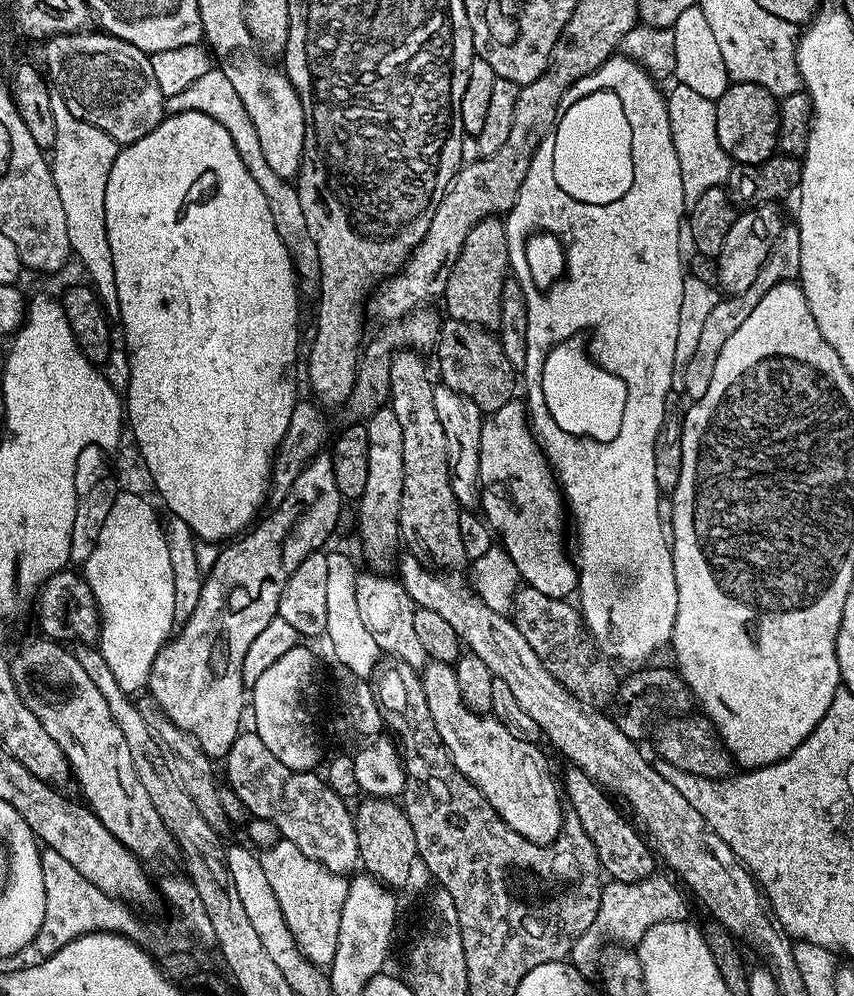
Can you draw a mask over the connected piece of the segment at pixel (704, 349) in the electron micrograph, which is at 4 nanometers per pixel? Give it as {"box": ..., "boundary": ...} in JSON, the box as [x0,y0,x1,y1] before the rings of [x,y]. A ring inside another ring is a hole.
{"box":[682,222,802,401],"boundary":[[[792,222],[785,223],[777,234],[775,242],[772,243],[772,249],[766,262],[762,262],[762,266],[758,270],[758,278],[754,278],[754,282],[750,282],[750,287],[742,290],[742,294],[722,298],[718,302],[718,306],[714,306],[714,311],[709,315],[702,334],[698,337],[698,350],[694,350],[694,358],[690,358],[690,362],[686,366],[686,378],[682,391],[688,395],[689,401],[702,398],[702,394],[706,394],[706,386],[710,386],[710,378],[714,378],[714,362],[718,358],[722,346],[726,346],[726,338],[730,338],[730,334],[734,334],[734,330],[738,330],[738,326],[742,326],[742,322],[746,322],[750,310],[754,310],[754,306],[758,306],[758,302],[762,302],[762,294],[766,294],[774,286],[787,284],[799,277],[802,266],[801,250],[799,227]]]}

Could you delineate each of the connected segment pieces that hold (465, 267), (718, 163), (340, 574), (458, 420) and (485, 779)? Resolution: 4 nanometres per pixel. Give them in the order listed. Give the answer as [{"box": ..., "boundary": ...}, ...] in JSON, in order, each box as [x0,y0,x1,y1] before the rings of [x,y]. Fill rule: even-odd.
[{"box":[442,216,509,329],"boundary":[[[488,216],[470,234],[448,271],[448,281],[444,287],[442,303],[448,307],[447,315],[453,320],[478,324],[481,328],[491,329],[500,322],[500,299],[505,280],[509,279],[508,247],[504,220]]]},{"box":[667,83,734,210],"boundary":[[[675,83],[673,89],[667,93],[667,114],[670,118],[671,138],[674,140],[674,150],[677,151],[678,164],[681,167],[683,200],[685,209],[691,210],[698,198],[712,188],[725,185],[729,178],[734,161],[726,154],[724,147],[718,142],[717,136],[717,112],[715,101],[706,99],[697,94],[690,87]]]},{"box":[326,551,382,678],"boundary":[[[329,551],[326,555],[326,641],[332,647],[332,652],[336,655],[336,664],[341,668],[349,668],[354,674],[365,678],[371,677],[375,673],[377,664],[382,659],[382,653],[378,642],[374,642],[370,630],[366,630],[366,625],[362,622],[362,617],[358,615],[358,602],[354,599],[354,582],[358,575],[357,569],[352,569],[352,564],[340,552]]]},{"box":[434,382,484,509],"boundary":[[[443,382],[434,387],[434,414],[438,414],[438,422],[442,422],[442,434],[446,434],[446,458],[454,498],[460,503],[461,509],[475,509],[480,502],[478,450],[484,416],[475,402],[460,392],[450,390]]]},{"box":[422,660,565,844],"boundary":[[[429,660],[422,669],[422,679],[426,690],[426,702],[430,706],[430,714],[434,717],[434,726],[438,726],[438,734],[448,751],[452,764],[471,784],[478,789],[494,806],[494,810],[522,838],[535,844],[551,844],[560,835],[564,826],[565,809],[562,807],[562,788],[552,777],[552,768],[544,757],[544,752],[539,743],[514,738],[506,726],[491,714],[481,714],[470,710],[464,705],[462,694],[458,690],[456,669],[451,664],[443,664],[437,660]]]}]

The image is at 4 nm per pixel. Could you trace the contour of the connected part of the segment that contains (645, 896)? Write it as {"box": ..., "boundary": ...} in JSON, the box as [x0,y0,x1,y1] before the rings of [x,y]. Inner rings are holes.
{"box":[570,874,689,974],"boundary":[[[653,874],[647,876],[645,880],[629,884],[617,880],[603,885],[596,922],[580,935],[578,942],[574,942],[572,947],[570,957],[572,967],[585,974],[591,973],[591,968],[595,969],[601,963],[600,940],[606,939],[607,936],[617,940],[620,943],[617,945],[636,946],[650,926],[658,922],[678,922],[689,915],[686,905],[676,904],[676,899],[680,896],[679,890],[667,880],[669,879],[667,875],[664,875],[665,877],[660,875]]]}

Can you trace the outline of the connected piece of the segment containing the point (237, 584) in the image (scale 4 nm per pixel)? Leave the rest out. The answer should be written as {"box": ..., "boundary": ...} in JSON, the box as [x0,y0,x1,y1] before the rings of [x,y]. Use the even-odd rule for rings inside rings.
{"box":[147,454,342,758],"boundary":[[[317,454],[308,461],[302,474],[294,478],[294,486],[286,490],[286,494],[275,505],[276,509],[264,521],[261,519],[247,534],[225,543],[219,549],[217,560],[203,577],[198,606],[165,644],[158,658],[154,658],[147,695],[164,711],[166,718],[174,722],[174,726],[198,738],[198,746],[202,746],[206,755],[213,758],[227,757],[230,746],[234,746],[234,738],[240,735],[240,715],[246,712],[246,650],[250,650],[250,642],[254,642],[254,638],[258,638],[258,634],[262,634],[262,630],[266,630],[266,626],[270,626],[270,622],[277,616],[278,602],[286,582],[290,580],[290,574],[294,574],[294,570],[298,570],[298,566],[302,566],[310,554],[321,551],[325,547],[323,544],[331,538],[340,520],[340,504],[342,497],[338,482],[334,482],[331,455]]]}

